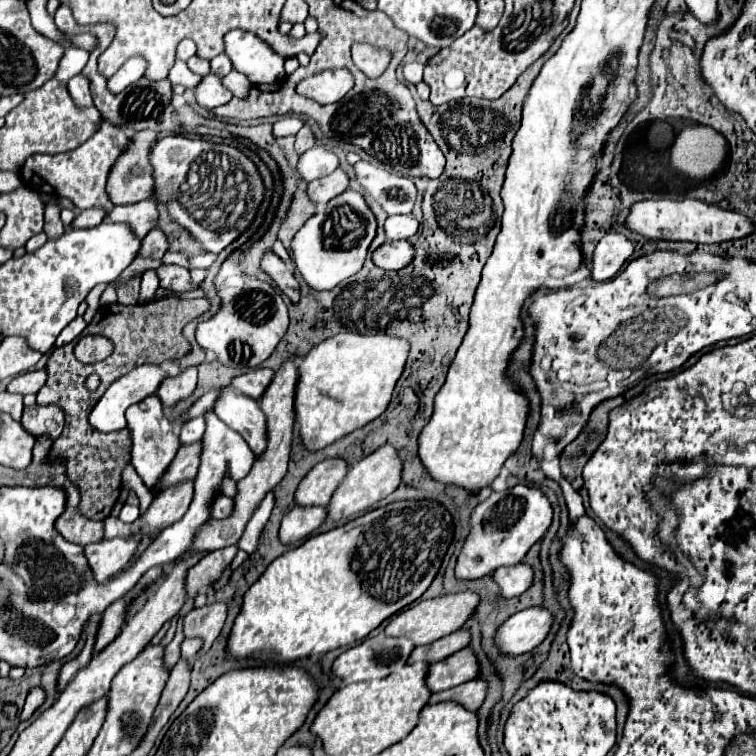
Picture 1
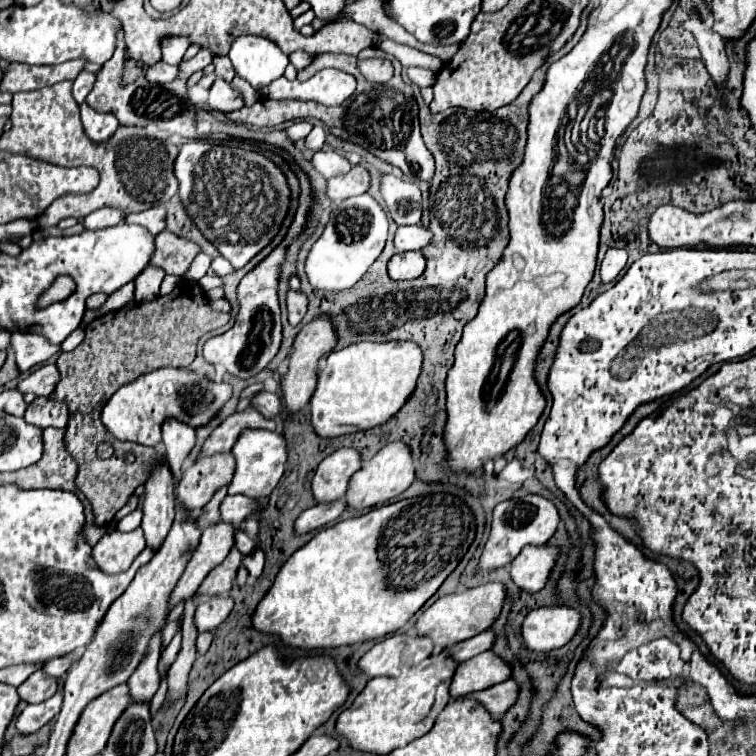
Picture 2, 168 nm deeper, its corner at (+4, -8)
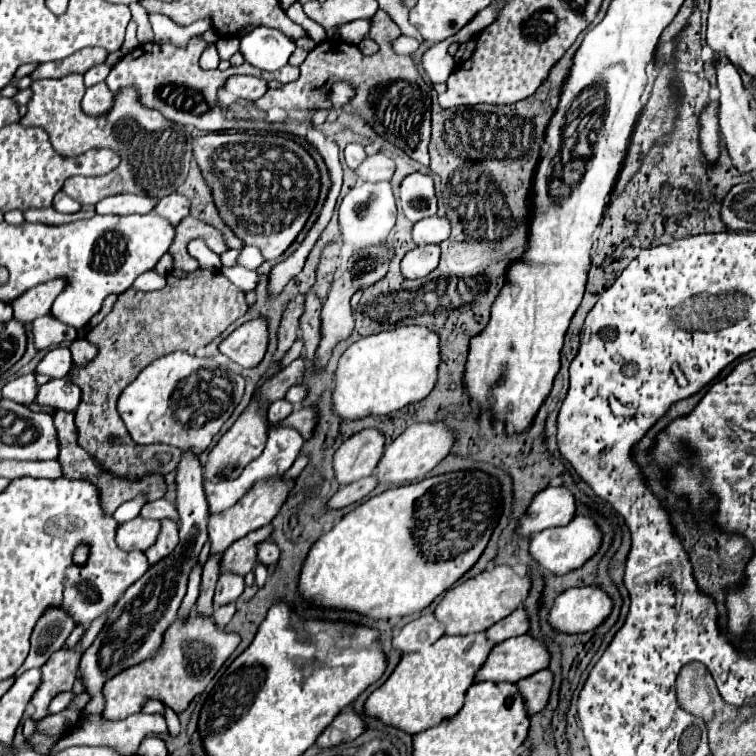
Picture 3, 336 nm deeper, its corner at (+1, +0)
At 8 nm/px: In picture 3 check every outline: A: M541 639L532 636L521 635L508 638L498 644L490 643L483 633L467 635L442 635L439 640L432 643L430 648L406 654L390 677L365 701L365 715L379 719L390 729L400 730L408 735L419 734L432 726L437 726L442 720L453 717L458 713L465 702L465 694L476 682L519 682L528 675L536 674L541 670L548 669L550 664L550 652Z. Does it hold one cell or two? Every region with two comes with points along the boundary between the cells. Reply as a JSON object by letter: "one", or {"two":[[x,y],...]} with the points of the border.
{"A":{"two":[[495,644],[476,673],[476,681]]}}

